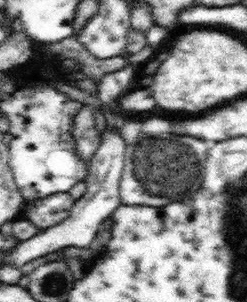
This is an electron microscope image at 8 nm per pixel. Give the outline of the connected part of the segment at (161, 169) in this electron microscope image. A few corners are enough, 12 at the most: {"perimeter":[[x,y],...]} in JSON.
{"perimeter":[[140,134],[126,146],[124,205],[165,206],[202,183],[207,144]]}

